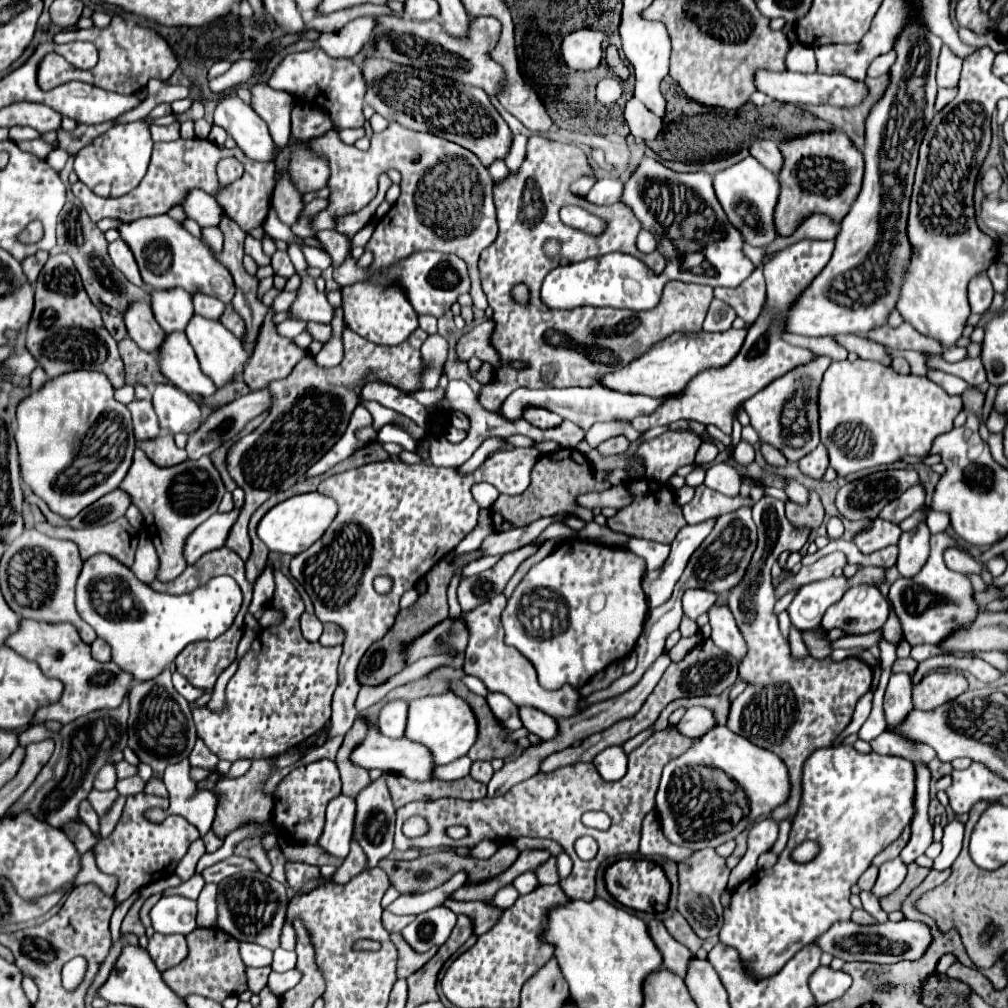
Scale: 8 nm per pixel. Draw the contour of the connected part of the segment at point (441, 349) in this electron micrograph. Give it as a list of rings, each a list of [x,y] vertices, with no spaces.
[[[430,335],[424,341],[424,345],[422,345],[422,359],[428,365],[424,375],[422,375],[424,389],[438,387],[438,381],[440,381],[446,357],[448,357],[448,343],[446,343],[446,339],[440,337],[440,335]]]

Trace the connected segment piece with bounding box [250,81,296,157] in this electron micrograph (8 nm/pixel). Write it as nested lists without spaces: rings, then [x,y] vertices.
[[[256,81],[252,87],[252,109],[266,121],[268,125],[268,131],[272,133],[272,141],[276,141],[276,153],[274,157],[278,157],[280,149],[284,149],[284,145],[288,145],[288,139],[290,139],[290,111],[294,107],[294,97],[290,93],[284,93],[284,91],[276,91],[272,87],[268,87],[264,81]]]

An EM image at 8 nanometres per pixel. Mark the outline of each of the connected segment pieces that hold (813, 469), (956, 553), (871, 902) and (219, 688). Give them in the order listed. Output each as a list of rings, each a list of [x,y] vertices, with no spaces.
[[[818,445],[814,449],[814,453],[804,455],[804,459],[800,459],[800,469],[802,469],[802,473],[806,473],[814,479],[822,479],[828,469],[828,451],[824,449],[824,445]]]
[[[949,548],[944,552],[944,562],[946,566],[956,572],[967,574],[975,573],[980,575],[982,564],[977,562],[966,553],[961,552],[955,548]]]
[[[860,891],[860,899],[862,899],[862,907],[864,907],[872,917],[876,917],[878,923],[888,921],[888,915],[882,911],[882,907],[880,907],[880,903],[878,903],[878,899],[874,897],[872,891]]]
[[[238,659],[218,677],[218,681],[216,681],[216,687],[214,687],[214,693],[212,693],[212,699],[208,701],[208,709],[212,709],[214,713],[216,711],[220,711],[220,709],[224,709],[224,705],[226,705],[226,697],[224,697],[224,689],[226,689],[226,683],[230,681],[230,677],[236,673],[236,663],[238,663]]]

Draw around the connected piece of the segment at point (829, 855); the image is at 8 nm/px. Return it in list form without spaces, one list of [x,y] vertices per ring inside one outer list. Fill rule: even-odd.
[[[850,745],[816,749],[804,763],[802,773],[802,801],[800,809],[792,821],[792,831],[788,845],[778,855],[772,869],[760,869],[748,881],[744,881],[732,893],[732,905],[724,911],[724,925],[720,929],[720,943],[734,947],[740,955],[744,969],[754,979],[772,977],[780,971],[800,947],[806,947],[822,935],[834,921],[848,921],[854,907],[850,905],[850,887],[858,877],[870,867],[876,853],[880,853],[888,843],[900,837],[902,829],[910,825],[914,815],[915,775],[914,765],[908,759],[894,755],[868,753],[862,755]],[[802,841],[820,843],[820,855],[804,865],[790,859],[790,853]]]

